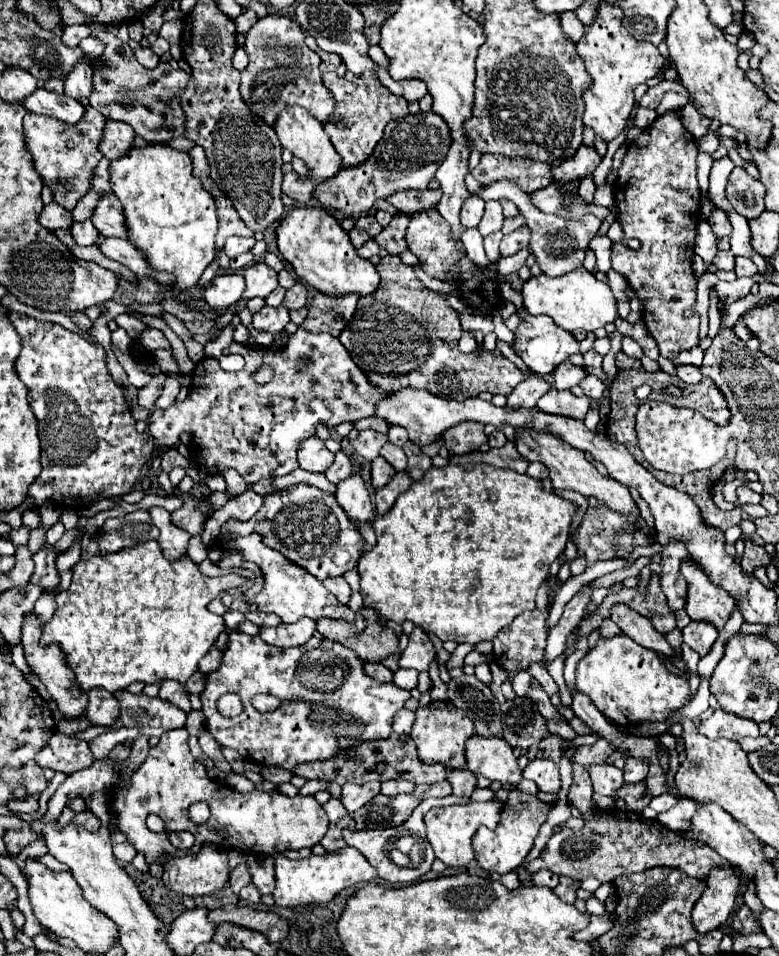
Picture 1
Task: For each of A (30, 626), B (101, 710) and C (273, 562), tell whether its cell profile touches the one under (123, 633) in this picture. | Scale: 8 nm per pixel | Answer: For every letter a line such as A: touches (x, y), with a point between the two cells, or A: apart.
A: touches (65, 660)
B: touches (102, 689)
C: apart

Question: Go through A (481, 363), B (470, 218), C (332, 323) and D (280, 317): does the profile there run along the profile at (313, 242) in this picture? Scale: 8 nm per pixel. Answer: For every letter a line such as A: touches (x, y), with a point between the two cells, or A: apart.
A: touches (379, 283)
B: apart
C: touches (337, 297)
D: apart

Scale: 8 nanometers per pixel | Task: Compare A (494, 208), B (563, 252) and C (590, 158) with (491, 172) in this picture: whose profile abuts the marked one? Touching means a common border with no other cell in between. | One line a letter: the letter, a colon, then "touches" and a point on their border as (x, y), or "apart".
A: apart
B: touches (509, 181)
C: touches (551, 174)

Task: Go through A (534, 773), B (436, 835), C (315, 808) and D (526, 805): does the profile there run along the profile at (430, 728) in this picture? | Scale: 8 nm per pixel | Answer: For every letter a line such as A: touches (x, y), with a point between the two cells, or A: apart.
A: apart
B: apart
C: apart
D: apart

